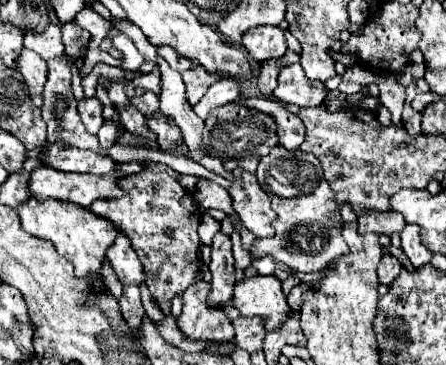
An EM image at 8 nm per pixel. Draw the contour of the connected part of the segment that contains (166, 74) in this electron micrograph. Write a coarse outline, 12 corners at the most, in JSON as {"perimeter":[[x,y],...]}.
{"perimeter":[[159,58],[159,110],[179,126],[189,152],[207,170],[233,180],[221,158],[201,146],[203,120],[185,98],[181,74]]}

